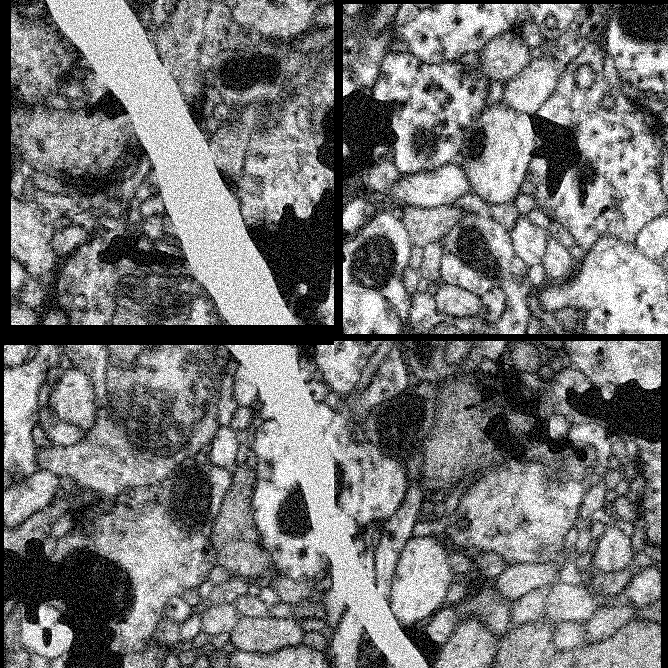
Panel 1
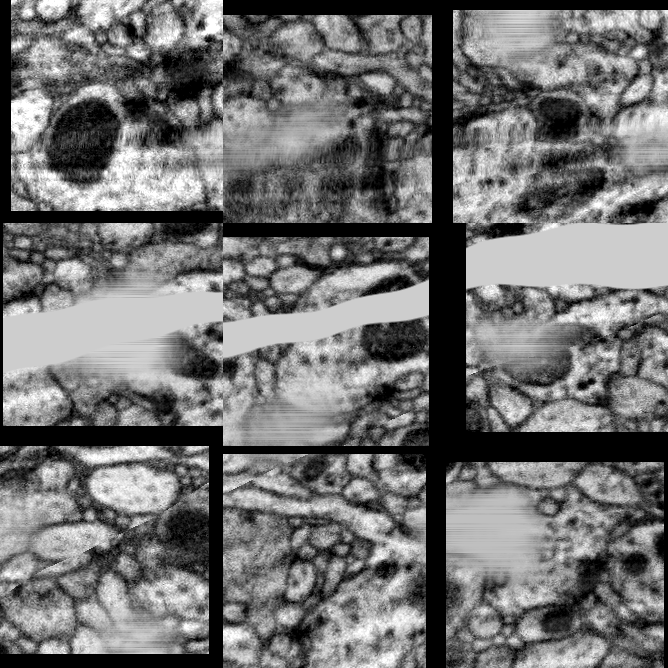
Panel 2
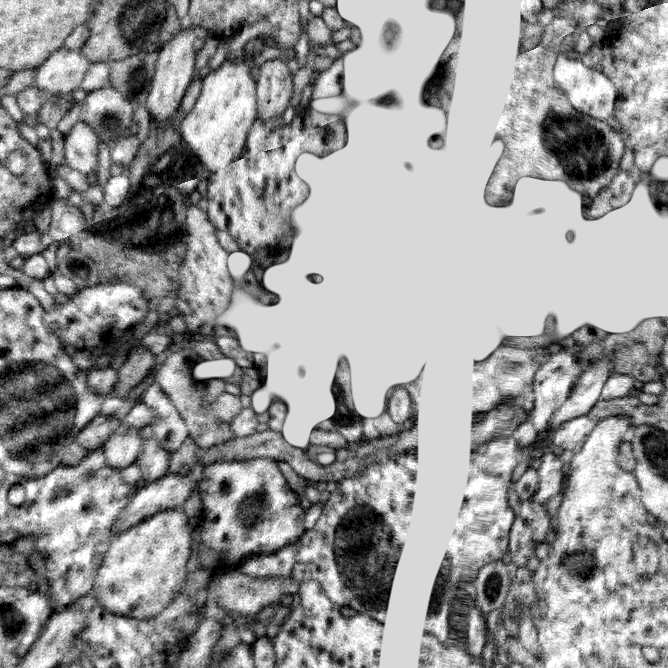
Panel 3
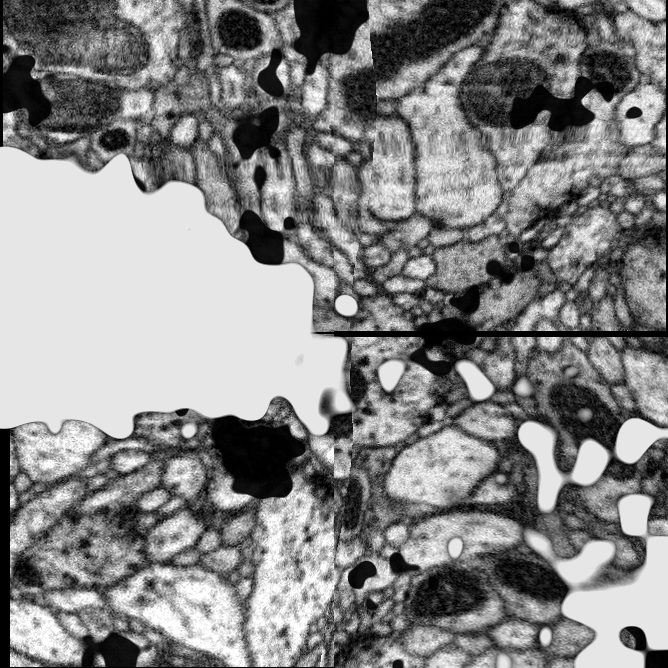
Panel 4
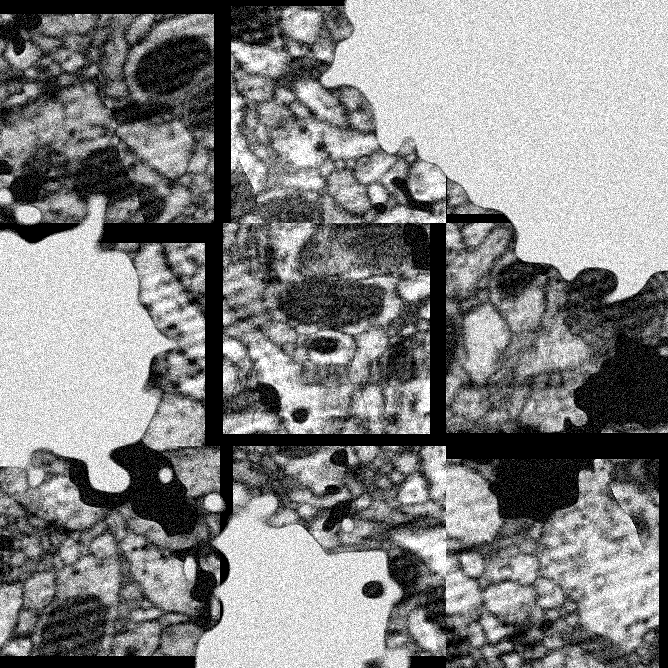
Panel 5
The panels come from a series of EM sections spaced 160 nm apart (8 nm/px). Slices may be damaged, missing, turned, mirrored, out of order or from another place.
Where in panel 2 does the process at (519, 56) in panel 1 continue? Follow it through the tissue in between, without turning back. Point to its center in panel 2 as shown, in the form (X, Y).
(629, 398)

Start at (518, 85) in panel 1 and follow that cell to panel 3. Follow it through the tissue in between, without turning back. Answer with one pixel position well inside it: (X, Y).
(63, 627)

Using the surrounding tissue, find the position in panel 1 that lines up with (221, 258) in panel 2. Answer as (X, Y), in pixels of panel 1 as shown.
(240, 466)

